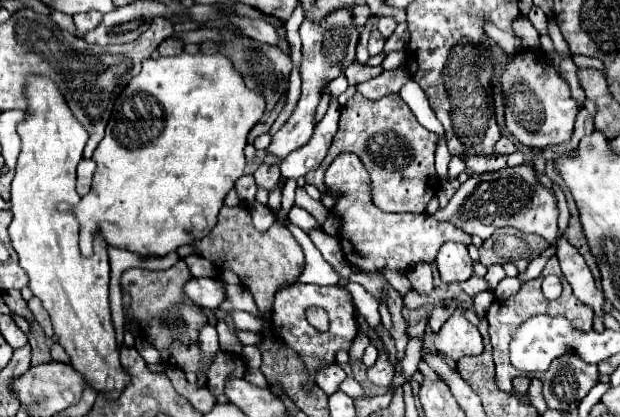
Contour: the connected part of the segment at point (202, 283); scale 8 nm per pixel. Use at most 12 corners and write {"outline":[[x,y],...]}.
{"outline":[[192,279],[186,295],[200,307],[218,309],[226,299],[220,279]]}

